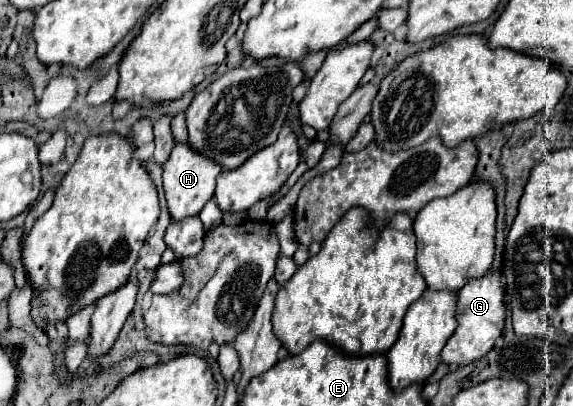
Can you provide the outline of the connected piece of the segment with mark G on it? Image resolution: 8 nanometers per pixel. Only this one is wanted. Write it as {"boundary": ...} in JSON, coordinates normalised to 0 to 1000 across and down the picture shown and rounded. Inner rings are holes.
{"boundary":[[[850,670],[850,680],[839,680],[836,690],[822,690],[815,704],[808,704],[801,719],[801,759],[798,759],[798,813],[770,862],[770,887],[794,901],[812,901],[825,887],[843,882],[864,847],[864,837],[878,818],[881,798],[881,714],[874,700],[871,670]]]}

